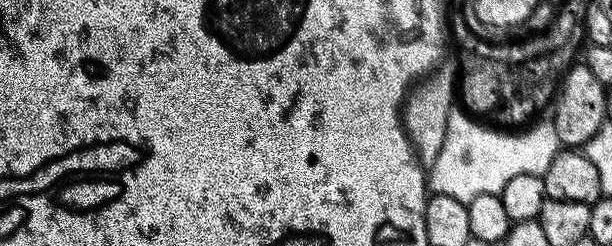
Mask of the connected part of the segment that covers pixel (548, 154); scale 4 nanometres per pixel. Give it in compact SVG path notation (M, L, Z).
M452 111L446 123L445 142L438 151L437 161L426 173L426 185L432 193L450 195L467 203L474 195L501 194L506 183L522 173L542 175L556 158L558 142L556 127L551 120L528 129L525 133L499 133L479 125L475 116Z

